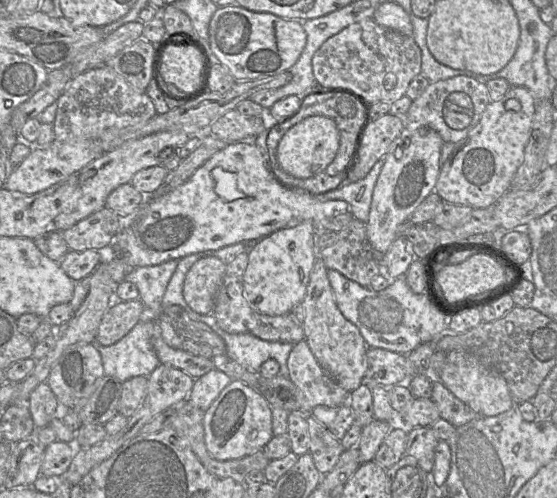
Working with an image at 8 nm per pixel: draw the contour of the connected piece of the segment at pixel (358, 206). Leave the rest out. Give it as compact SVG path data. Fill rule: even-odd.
M382 158L375 163L370 172L363 179L357 182L344 181L339 188L314 195L314 197L321 202L344 200L348 203L349 211L353 217L367 223L373 190L383 164Z

